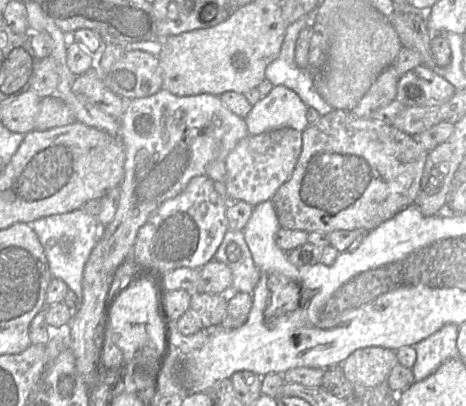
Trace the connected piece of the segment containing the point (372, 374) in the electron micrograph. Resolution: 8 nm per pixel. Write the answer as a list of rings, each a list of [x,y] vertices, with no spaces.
[[[371,346],[355,350],[341,366],[346,378],[357,389],[368,389],[384,384],[397,363],[395,351]]]

